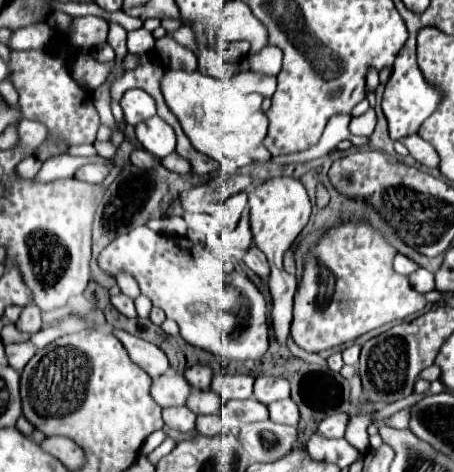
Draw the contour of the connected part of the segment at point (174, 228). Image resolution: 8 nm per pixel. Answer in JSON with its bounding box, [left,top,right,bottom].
[146,218,186,236]

